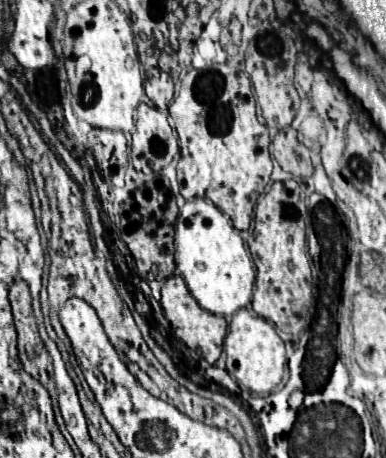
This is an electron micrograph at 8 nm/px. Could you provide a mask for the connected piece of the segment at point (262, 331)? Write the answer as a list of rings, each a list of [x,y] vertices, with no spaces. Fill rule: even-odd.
[[[240,309],[238,313],[234,313],[228,335],[224,339],[224,351],[226,371],[252,393],[270,393],[282,381],[282,373],[286,367],[284,343],[278,337],[276,329],[266,319],[252,315],[252,311]]]

